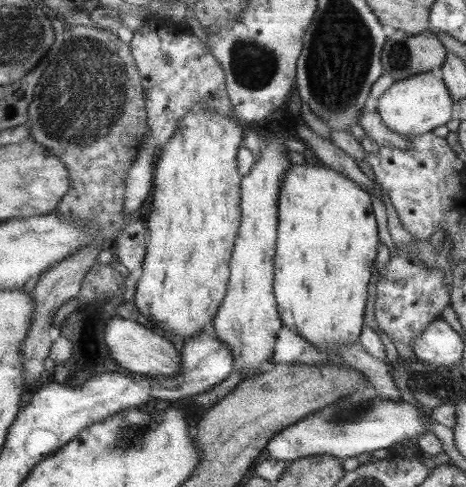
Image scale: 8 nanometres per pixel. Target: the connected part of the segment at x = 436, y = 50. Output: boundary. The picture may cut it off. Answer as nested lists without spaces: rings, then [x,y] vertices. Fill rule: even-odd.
[[[390,30],[382,56],[383,69],[396,82],[441,67],[446,50],[431,31],[406,34]]]

